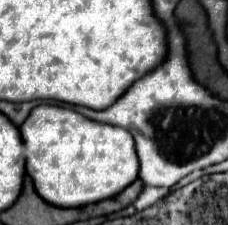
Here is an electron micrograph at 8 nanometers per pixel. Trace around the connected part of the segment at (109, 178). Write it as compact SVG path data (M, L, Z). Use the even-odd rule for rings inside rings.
M44 103L32 109L30 117L20 125L20 131L24 139L26 171L34 179L34 187L40 197L56 207L84 207L104 199L112 199L138 179L140 165L136 157L136 141L132 133L122 127L88 119L74 109Z

